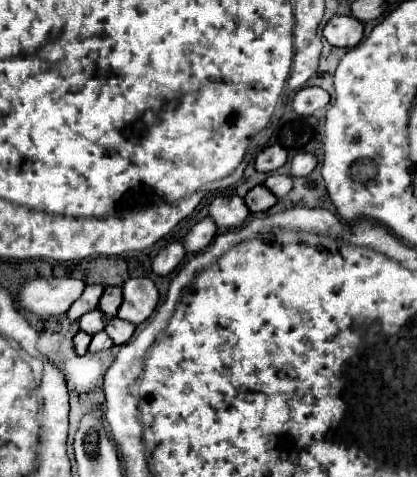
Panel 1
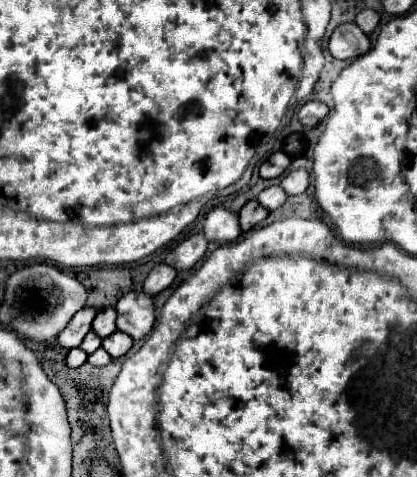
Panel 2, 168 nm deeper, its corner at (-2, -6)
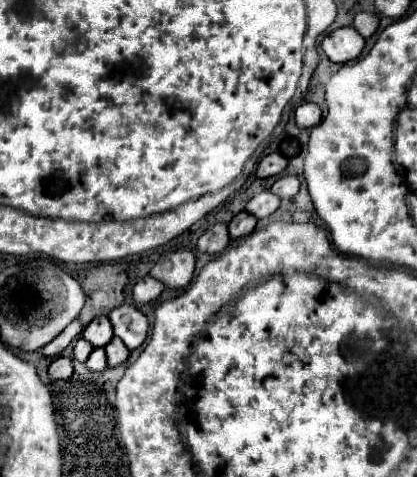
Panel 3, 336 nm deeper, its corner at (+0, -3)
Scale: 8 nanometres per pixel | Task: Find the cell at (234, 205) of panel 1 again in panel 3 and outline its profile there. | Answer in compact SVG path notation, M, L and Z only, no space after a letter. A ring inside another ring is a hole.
M218 223L214 227L210 227L198 241L198 251L200 253L210 253L210 255L218 255L222 253L230 243L228 237L228 229L224 223Z

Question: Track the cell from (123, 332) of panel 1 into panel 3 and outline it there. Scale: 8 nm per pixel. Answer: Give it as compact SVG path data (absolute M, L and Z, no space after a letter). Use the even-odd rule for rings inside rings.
M114 337L104 349L106 349L106 357L108 357L108 365L110 365L110 367L122 365L122 363L128 359L128 355L130 355L128 347L126 347L118 337Z

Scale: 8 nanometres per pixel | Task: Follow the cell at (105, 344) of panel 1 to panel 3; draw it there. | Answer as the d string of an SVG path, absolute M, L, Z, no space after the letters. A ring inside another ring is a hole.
M100 347L100 349L94 349L94 351L90 353L90 357L88 357L88 361L86 361L86 367L88 367L90 371L104 371L104 369L106 369L106 353L104 353L102 347Z

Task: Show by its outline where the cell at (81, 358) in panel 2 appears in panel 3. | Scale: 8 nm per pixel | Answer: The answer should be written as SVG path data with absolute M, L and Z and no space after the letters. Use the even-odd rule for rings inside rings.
M56 357L48 369L48 375L52 381L60 381L60 379L70 379L72 375L72 359L68 357Z

